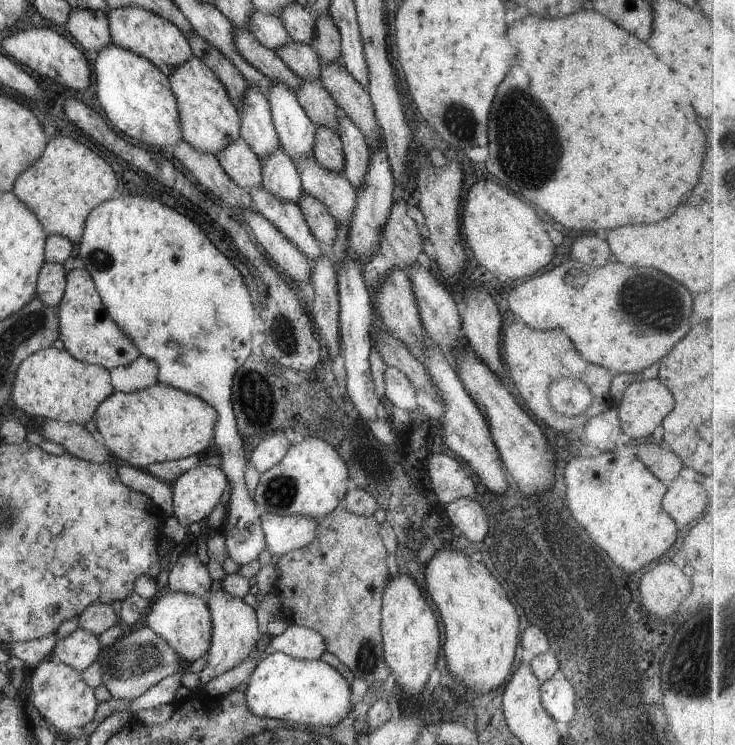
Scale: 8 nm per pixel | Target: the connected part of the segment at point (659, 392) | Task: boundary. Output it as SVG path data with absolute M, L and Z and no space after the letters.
M658 379L633 382L624 391L618 408L622 433L627 434L629 438L647 438L662 425L664 417L674 410L674 404L670 389Z

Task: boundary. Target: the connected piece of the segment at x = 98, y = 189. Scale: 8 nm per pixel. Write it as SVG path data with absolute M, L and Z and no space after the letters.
M54 136L42 156L16 179L12 192L36 215L46 236L62 235L77 245L88 214L98 204L112 200L116 186L114 170L94 150L68 136Z

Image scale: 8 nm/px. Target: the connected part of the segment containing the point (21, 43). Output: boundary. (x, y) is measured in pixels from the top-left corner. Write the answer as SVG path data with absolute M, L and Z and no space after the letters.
M30 26L24 30L12 28L9 33L2 42L2 48L8 54L8 58L72 90L86 90L91 85L91 70L86 56L82 50L78 50L70 40L67 40L66 36L50 28L30 28Z

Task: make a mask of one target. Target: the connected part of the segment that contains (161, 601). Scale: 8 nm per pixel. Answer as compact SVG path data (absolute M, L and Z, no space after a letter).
M162 589L152 600L146 622L156 634L166 640L168 646L180 658L191 664L208 654L212 642L212 616L207 602L202 597Z

